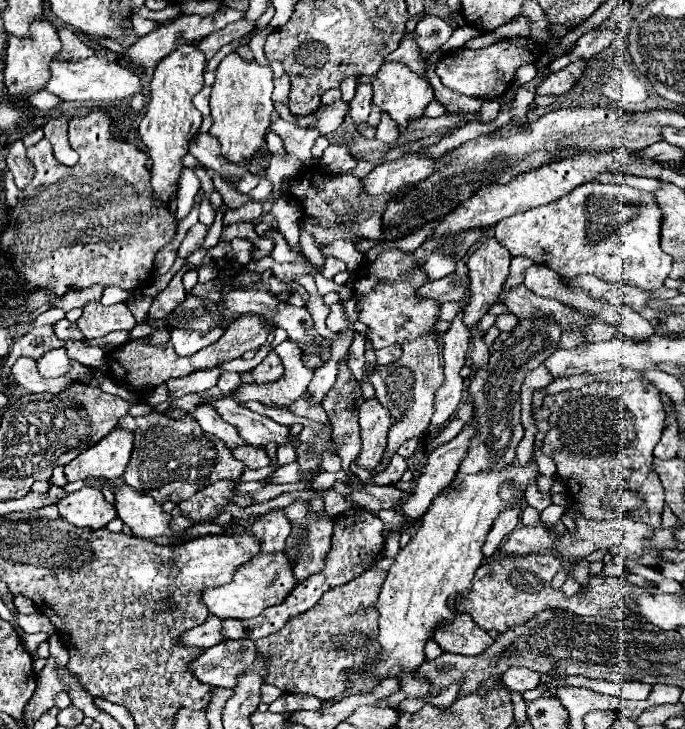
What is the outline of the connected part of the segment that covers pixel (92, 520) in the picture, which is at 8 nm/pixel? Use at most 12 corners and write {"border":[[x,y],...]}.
{"border":[[80,489],[58,503],[60,515],[86,529],[118,517],[98,489]]}

